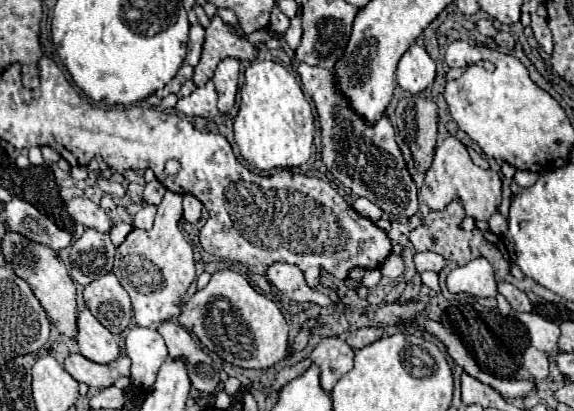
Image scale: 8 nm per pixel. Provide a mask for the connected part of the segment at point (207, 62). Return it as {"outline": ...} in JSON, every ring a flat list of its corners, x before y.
{"outline":[[213,17,211,25,205,29,205,43,203,43,203,55,199,65,195,67,193,81,197,87,203,87,211,77,219,61,225,57,235,57,239,61,253,61,257,57,255,45,241,39,235,31,231,33,229,25,223,23,221,17]]}

